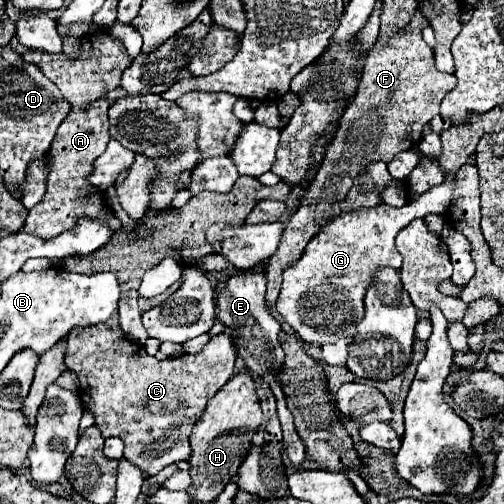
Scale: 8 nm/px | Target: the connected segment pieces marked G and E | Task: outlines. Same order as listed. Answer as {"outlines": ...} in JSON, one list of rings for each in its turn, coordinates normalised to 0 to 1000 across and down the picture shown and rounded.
{"outlines":[[[[887,341],[883,357],[804,409],[744,409],[708,421],[677,421],[653,440],[617,480],[601,508],[562,540],[562,567],[550,595],[550,615],[562,635],[617,687],[641,687],[677,671],[704,671],[712,631],[720,631],[720,583],[728,560],[752,528],[796,532],[796,504],[784,496],[784,468],[819,433],[847,425],[879,425],[903,377],[903,341]]],[[[502,532],[478,544],[462,544],[450,556],[450,571],[431,575],[431,631],[458,651],[462,679],[470,687],[470,702],[490,718],[498,738],[510,750],[522,746],[554,746],[562,734],[562,690],[554,679],[558,643],[554,635],[534,619],[526,603],[526,548],[518,532]]]]}

